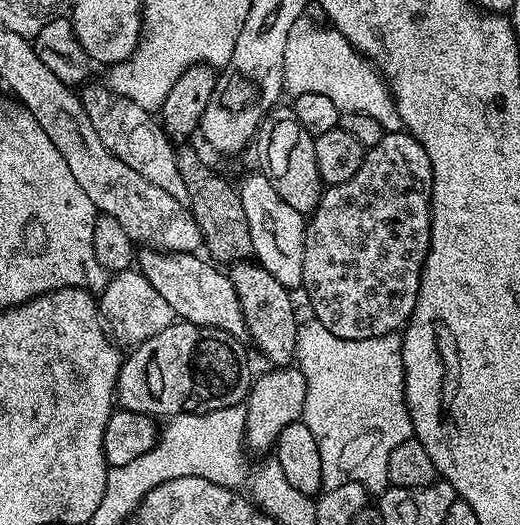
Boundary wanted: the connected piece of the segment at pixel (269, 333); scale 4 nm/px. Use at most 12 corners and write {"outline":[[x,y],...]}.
{"outline":[[256,260],[227,269],[252,348],[273,367],[297,356],[290,290]]}

